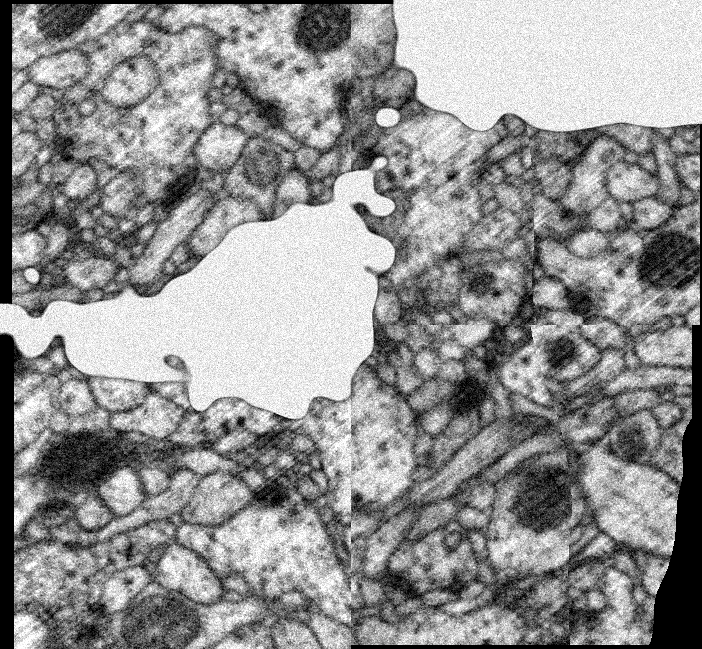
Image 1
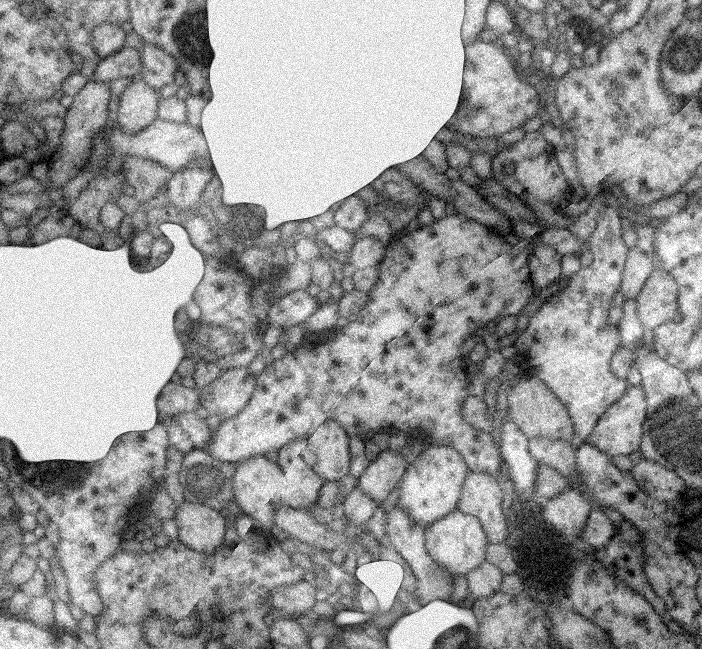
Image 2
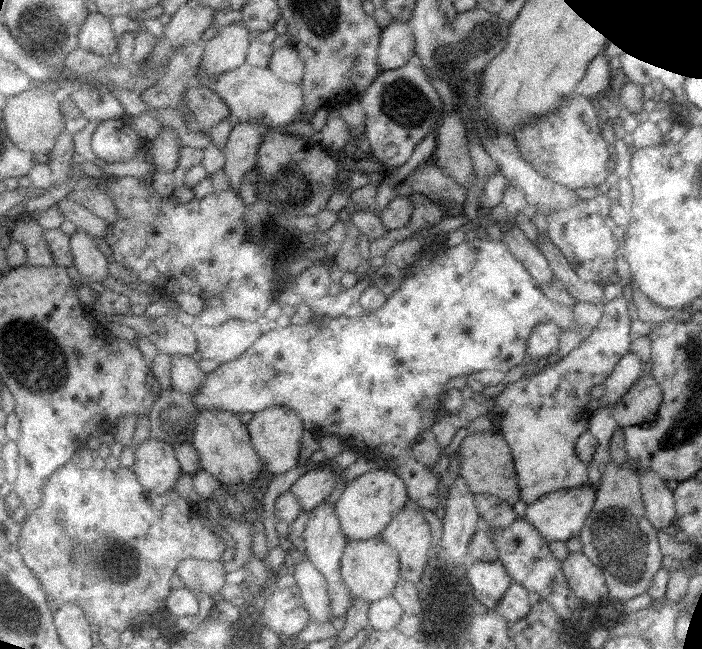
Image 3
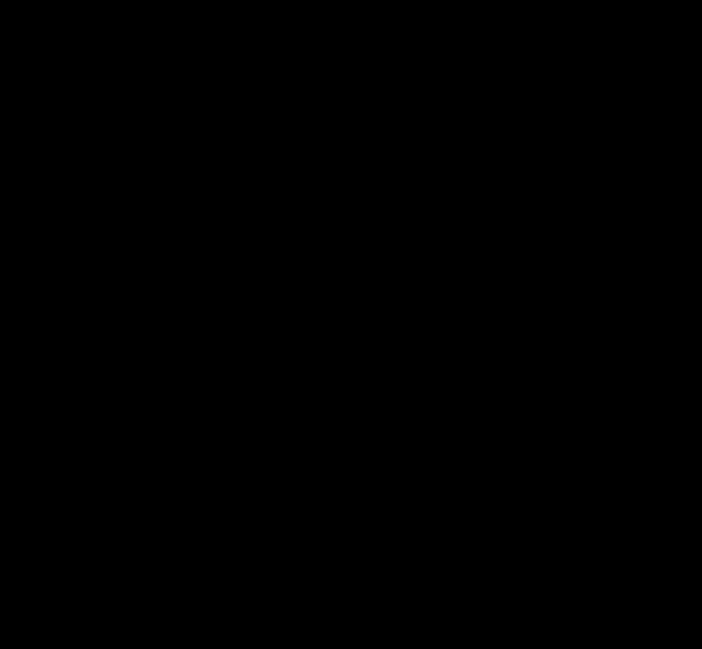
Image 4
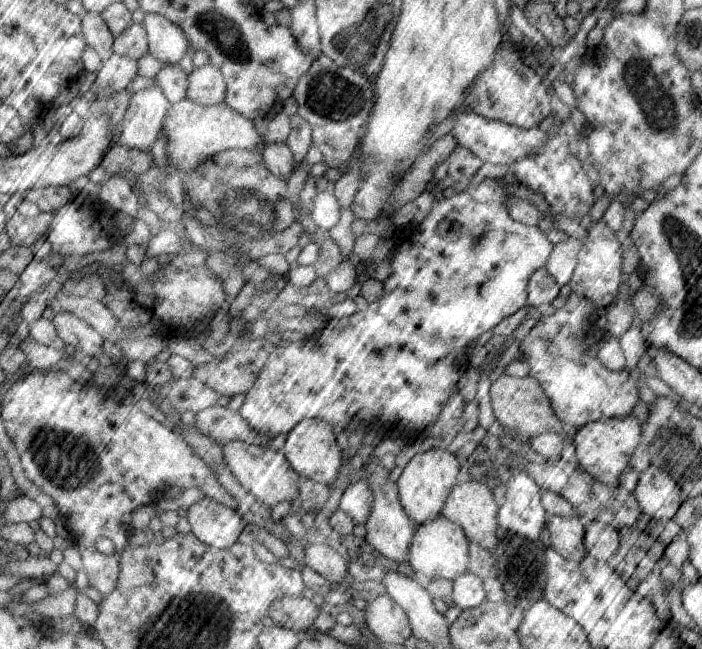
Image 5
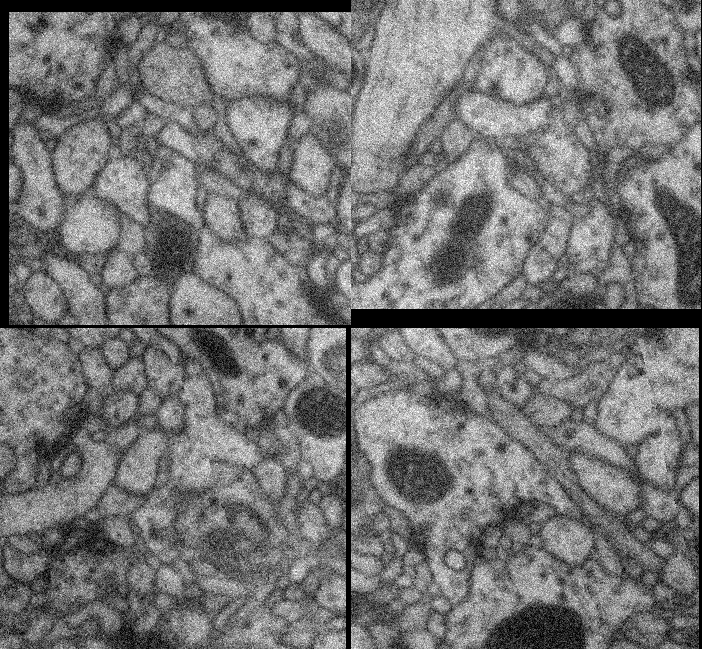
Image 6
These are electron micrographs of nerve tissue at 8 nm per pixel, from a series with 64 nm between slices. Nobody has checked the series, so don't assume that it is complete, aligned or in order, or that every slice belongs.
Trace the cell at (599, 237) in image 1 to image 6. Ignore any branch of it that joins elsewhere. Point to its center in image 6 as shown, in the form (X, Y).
(197, 396)

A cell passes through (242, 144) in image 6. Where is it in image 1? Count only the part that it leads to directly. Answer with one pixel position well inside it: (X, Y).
(178, 570)

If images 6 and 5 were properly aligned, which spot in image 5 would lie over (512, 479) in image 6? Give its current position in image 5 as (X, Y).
(161, 464)

